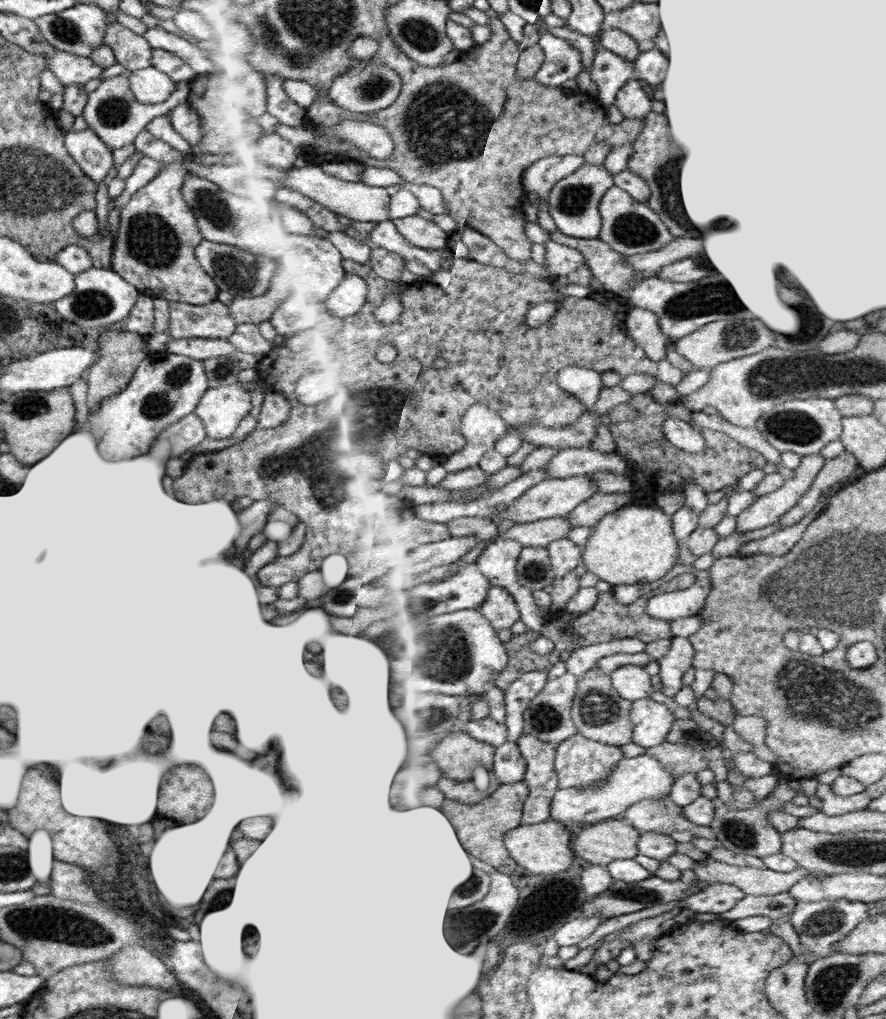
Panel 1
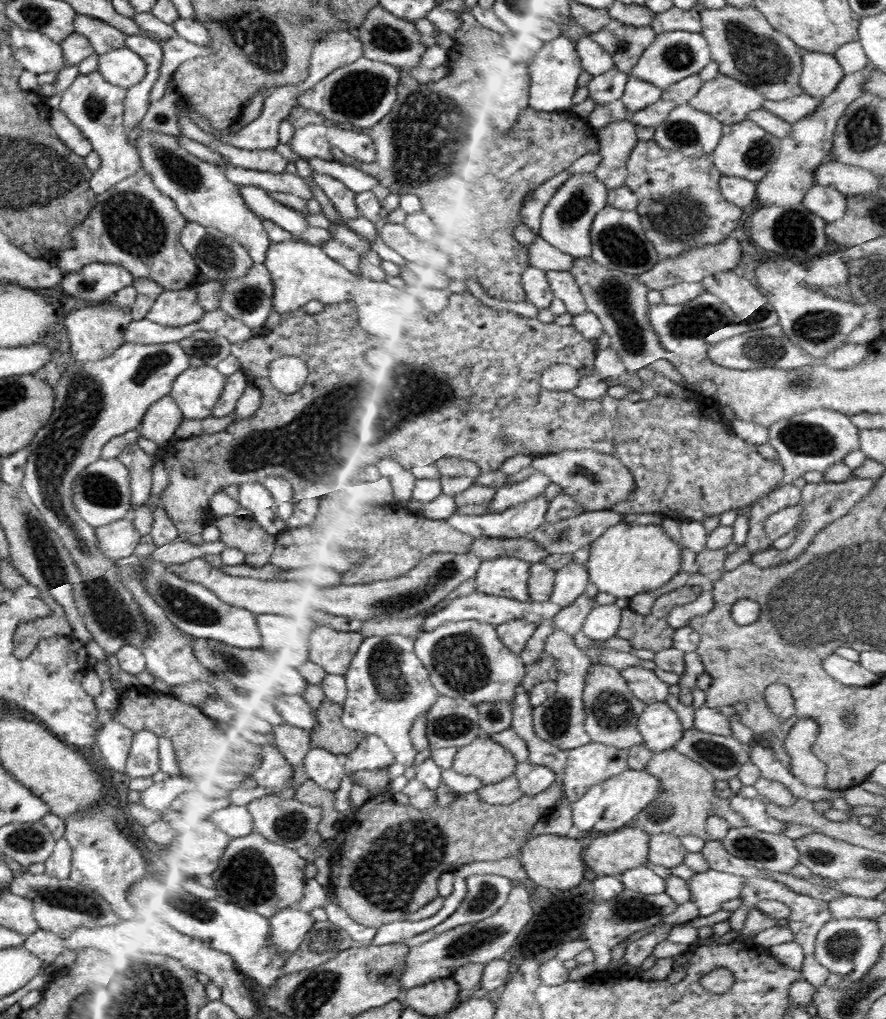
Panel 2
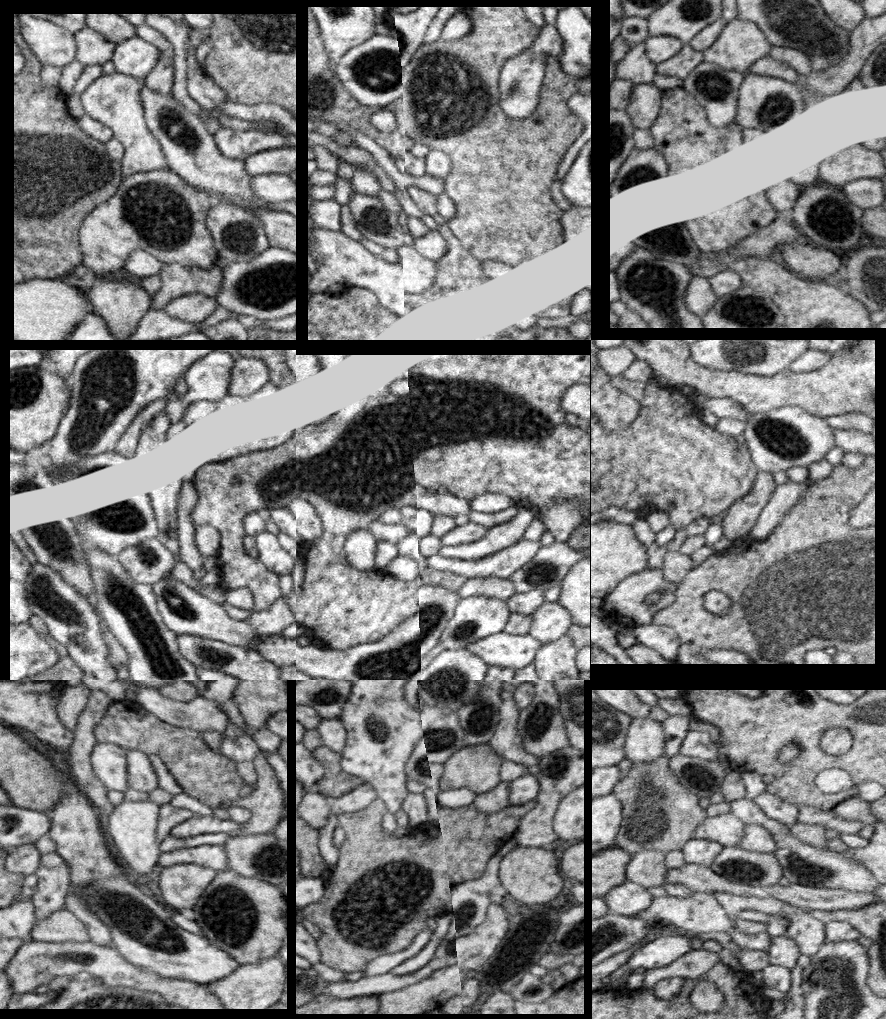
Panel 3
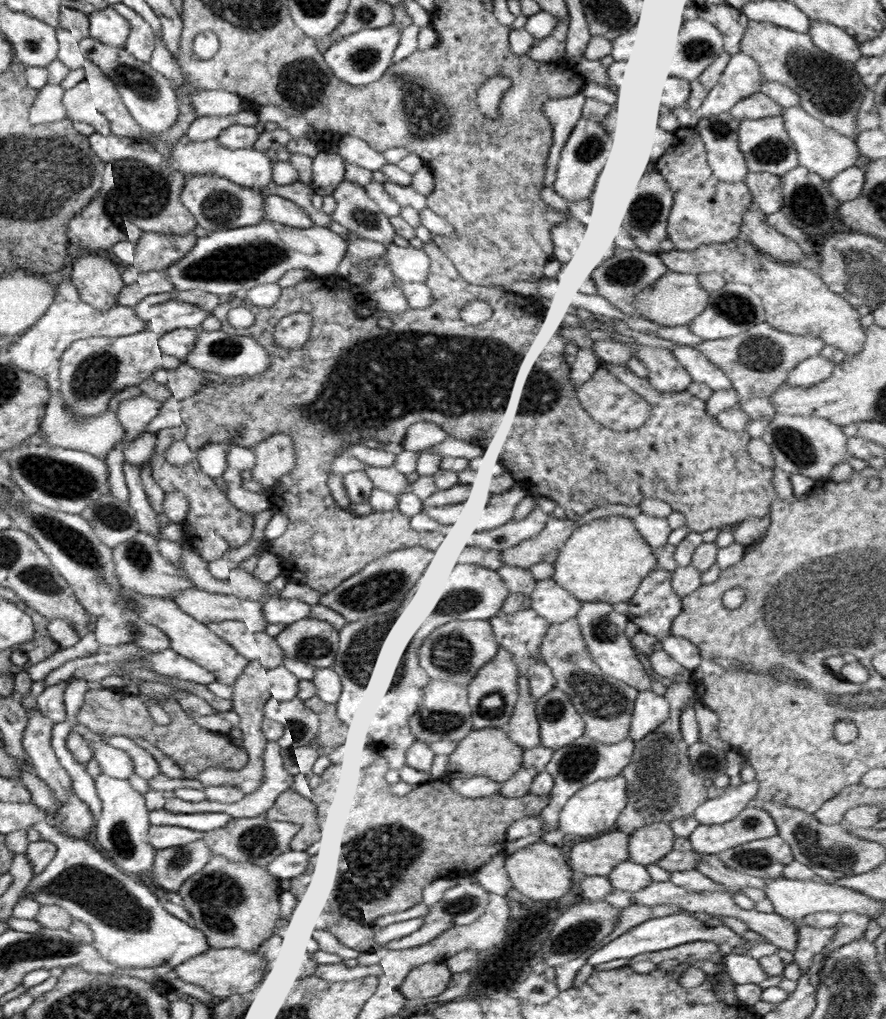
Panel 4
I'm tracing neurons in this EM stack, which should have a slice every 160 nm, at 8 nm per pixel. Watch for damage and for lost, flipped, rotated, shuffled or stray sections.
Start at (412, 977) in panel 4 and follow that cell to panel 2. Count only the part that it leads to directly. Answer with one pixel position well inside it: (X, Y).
(435, 999)

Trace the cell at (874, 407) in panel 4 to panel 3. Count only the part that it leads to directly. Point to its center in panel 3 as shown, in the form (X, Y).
(870, 376)

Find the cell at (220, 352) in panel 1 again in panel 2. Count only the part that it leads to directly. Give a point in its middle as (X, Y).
(146, 332)

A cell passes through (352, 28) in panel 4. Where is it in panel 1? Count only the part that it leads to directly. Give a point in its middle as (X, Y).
(417, 25)

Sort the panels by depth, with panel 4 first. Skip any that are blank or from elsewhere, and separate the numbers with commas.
4, 3, 2, 1

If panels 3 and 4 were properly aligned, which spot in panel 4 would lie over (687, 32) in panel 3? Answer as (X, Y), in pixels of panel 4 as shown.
(691, 74)

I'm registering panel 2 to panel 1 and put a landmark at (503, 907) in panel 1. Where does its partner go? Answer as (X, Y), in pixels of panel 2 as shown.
(519, 919)

